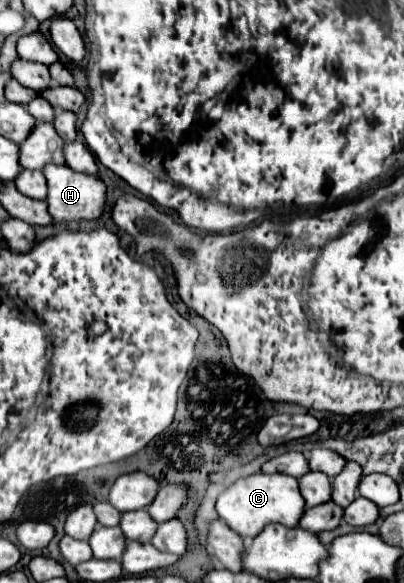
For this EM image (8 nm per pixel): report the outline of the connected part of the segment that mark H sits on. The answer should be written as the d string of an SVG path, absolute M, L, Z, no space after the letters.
M55 164L45 166L43 174L49 184L49 194L47 194L49 214L53 216L55 222L81 222L81 220L101 218L107 204L107 188L103 180L99 180L97 176L75 172L69 166L55 166Z

